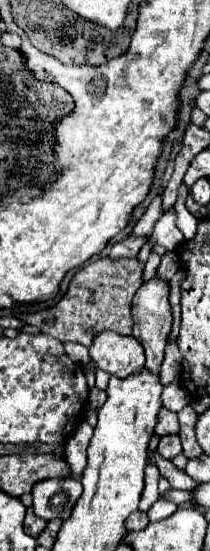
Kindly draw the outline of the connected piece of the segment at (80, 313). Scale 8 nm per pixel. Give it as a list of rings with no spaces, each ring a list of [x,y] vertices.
[[[99,258],[71,278],[65,296],[55,306],[31,314],[17,314],[17,320],[23,324],[33,324],[43,334],[49,334],[61,342],[79,342],[83,346],[91,346],[93,338],[103,330],[129,336],[133,328],[131,300],[141,286],[141,270],[143,266],[135,258]]]

